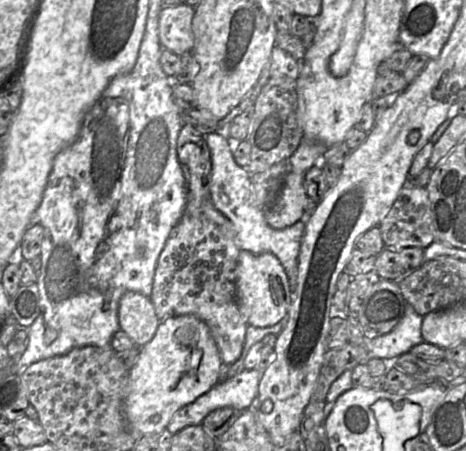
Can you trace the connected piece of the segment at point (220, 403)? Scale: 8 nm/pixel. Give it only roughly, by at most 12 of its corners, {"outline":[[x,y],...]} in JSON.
{"outline":[[245,369],[176,411],[174,435],[219,408],[254,407],[262,374]]}

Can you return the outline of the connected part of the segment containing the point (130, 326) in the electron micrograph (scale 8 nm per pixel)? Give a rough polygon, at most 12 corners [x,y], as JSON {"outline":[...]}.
{"outline":[[133,291],[118,306],[119,330],[147,344],[159,323],[149,297]]}

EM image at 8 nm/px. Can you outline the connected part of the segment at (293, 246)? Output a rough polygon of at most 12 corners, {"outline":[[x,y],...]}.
{"outline":[[204,136],[213,206],[240,251],[271,252],[294,293],[305,224],[271,228],[231,140]]}

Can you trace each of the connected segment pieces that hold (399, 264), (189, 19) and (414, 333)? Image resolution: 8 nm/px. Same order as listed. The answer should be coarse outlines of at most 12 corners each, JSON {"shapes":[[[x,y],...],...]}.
{"shapes":[[[385,247],[374,273],[399,282],[424,263],[424,249]],[[164,6],[158,33],[163,49],[193,52],[195,8]],[[405,302],[389,333],[365,339],[368,362],[393,362],[423,342],[423,316]]]}

